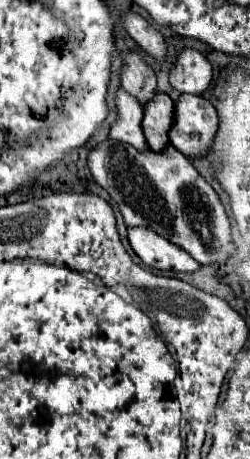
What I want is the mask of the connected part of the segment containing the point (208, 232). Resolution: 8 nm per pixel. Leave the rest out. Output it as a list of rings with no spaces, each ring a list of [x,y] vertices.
[[[112,139],[88,151],[88,169],[94,181],[110,193],[128,227],[148,227],[192,253],[198,263],[222,263],[232,247],[230,221],[216,191],[196,173],[184,153],[170,143],[162,151],[140,151]]]

